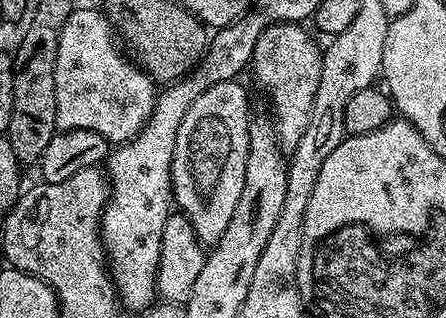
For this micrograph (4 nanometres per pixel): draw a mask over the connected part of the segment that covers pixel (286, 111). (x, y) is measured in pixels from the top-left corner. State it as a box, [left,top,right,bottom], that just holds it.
[249,22,323,146]

